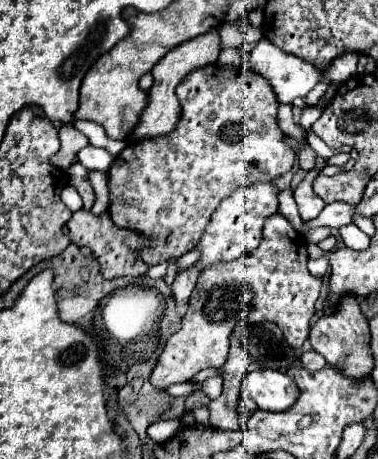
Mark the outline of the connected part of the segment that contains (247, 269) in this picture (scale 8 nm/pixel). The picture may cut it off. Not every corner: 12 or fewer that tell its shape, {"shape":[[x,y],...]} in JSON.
{"shape":[[275,213],[257,249],[199,273],[153,369],[167,389],[221,367],[233,327],[299,349],[321,279]]}

